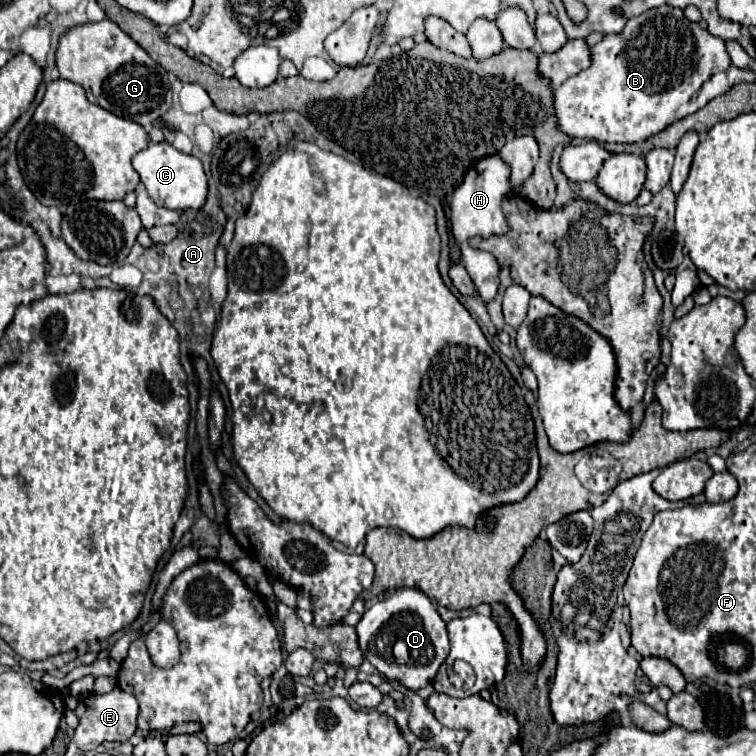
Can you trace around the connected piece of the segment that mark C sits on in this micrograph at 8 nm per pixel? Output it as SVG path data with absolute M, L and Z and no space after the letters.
M149 143L147 149L139 151L133 157L133 167L141 177L141 183L145 185L149 197L165 209L201 209L207 199L207 177L203 171L203 165L197 157L177 151L169 143Z

